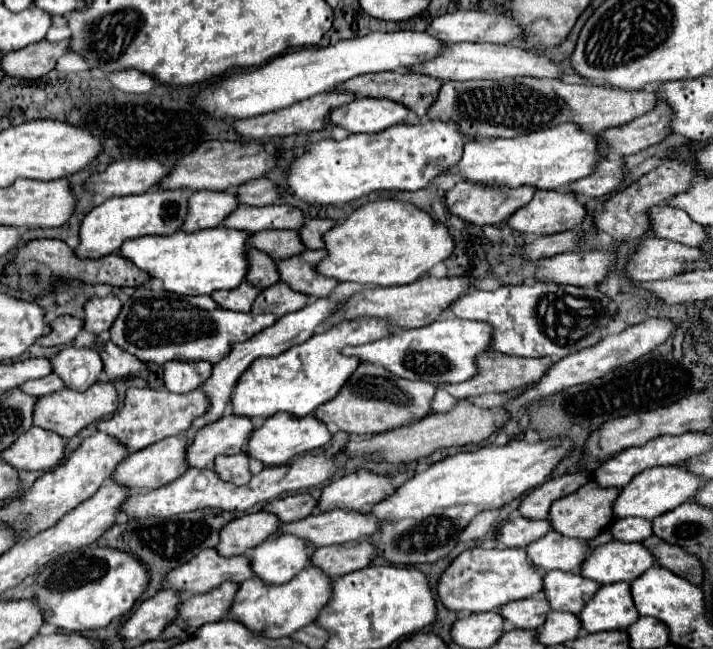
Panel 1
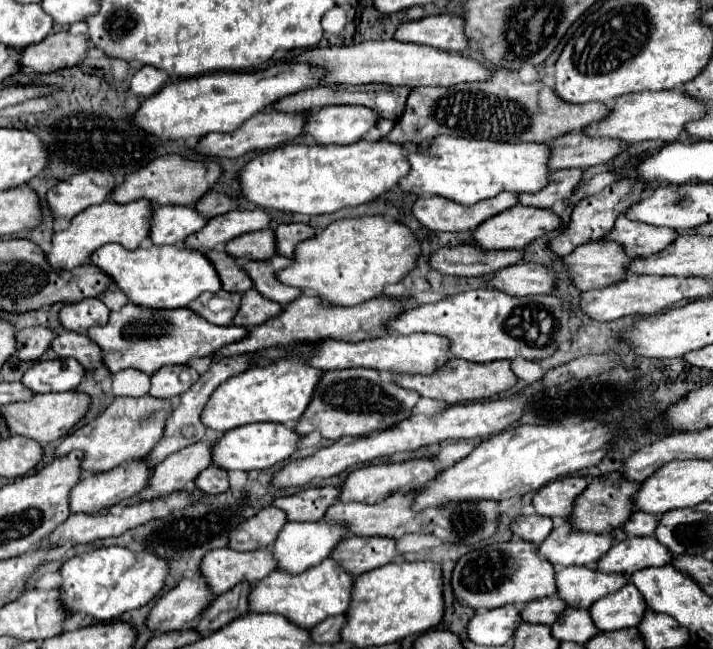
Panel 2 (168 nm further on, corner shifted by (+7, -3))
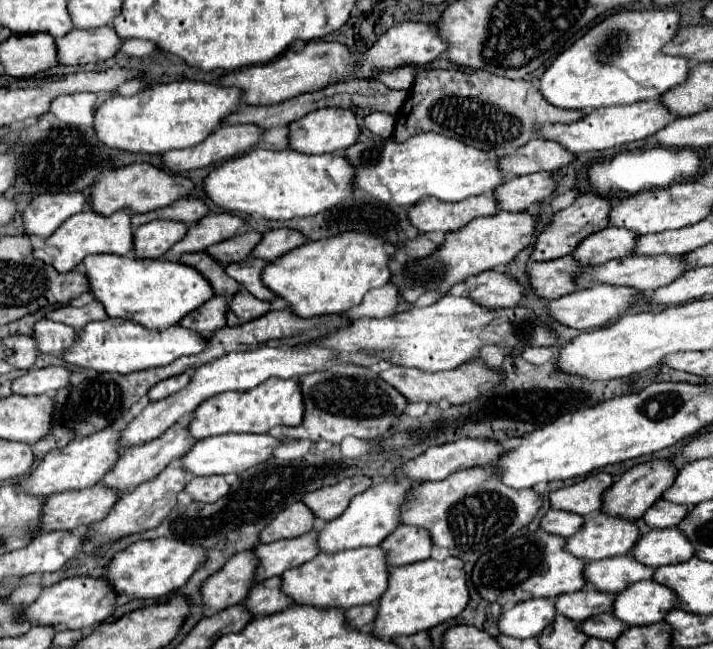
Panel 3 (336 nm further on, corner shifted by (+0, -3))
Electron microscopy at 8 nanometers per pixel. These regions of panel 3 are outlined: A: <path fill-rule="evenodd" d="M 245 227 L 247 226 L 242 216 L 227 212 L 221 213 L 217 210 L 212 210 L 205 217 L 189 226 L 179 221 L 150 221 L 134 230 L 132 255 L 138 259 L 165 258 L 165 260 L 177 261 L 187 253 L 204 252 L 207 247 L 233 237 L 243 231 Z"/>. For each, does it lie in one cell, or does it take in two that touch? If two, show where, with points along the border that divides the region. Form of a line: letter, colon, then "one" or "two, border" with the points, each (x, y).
A: two, border (188, 226), (185, 234), (162, 257)

